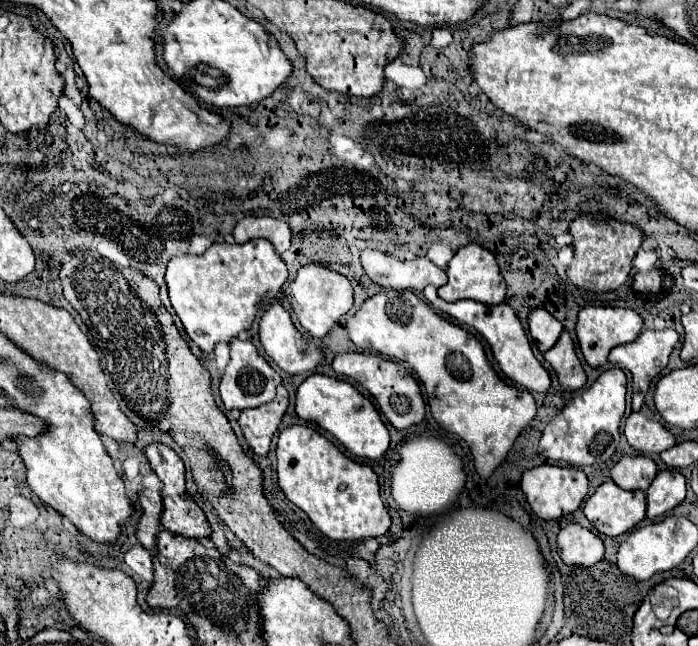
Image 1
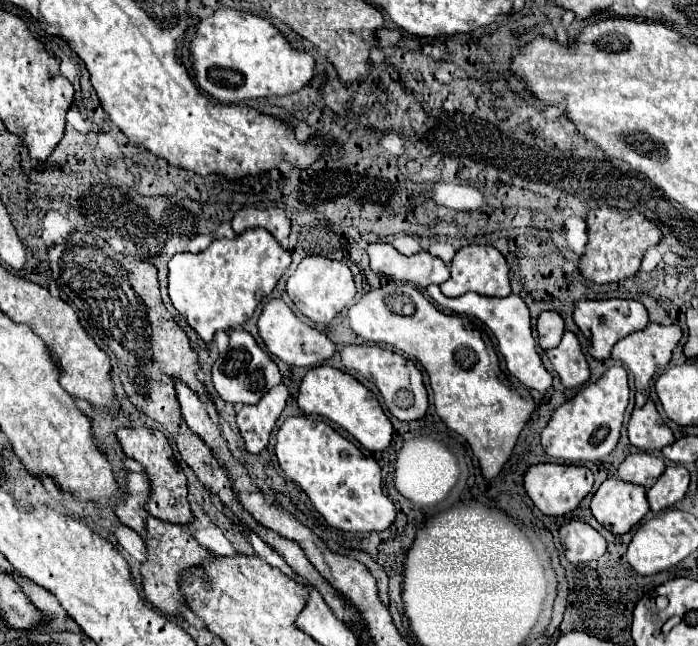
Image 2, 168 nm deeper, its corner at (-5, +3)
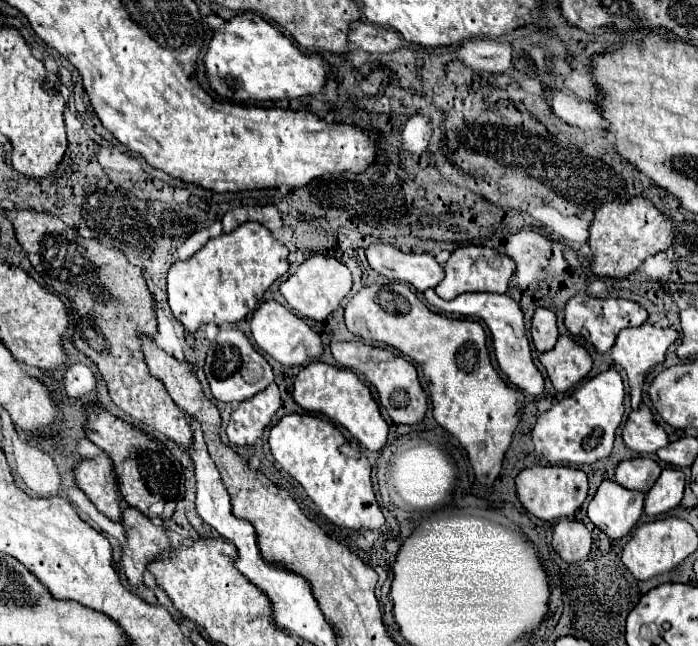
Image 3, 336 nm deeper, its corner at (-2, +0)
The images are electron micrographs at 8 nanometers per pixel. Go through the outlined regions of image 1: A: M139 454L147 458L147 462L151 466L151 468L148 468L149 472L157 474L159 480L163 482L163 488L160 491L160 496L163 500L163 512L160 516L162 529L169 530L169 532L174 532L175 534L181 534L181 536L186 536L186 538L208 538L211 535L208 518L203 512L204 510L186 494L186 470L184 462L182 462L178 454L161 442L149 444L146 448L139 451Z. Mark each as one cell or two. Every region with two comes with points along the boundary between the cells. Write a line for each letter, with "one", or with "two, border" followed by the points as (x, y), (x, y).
A: one

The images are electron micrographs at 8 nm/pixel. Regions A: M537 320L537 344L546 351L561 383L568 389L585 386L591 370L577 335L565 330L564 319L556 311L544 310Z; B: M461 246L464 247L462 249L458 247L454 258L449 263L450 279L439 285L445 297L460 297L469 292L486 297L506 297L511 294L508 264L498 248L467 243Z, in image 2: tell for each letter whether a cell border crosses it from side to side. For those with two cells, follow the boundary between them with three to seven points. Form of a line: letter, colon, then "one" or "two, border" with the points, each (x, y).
A: two, border (565, 330), (560, 342), (545, 350)
B: one

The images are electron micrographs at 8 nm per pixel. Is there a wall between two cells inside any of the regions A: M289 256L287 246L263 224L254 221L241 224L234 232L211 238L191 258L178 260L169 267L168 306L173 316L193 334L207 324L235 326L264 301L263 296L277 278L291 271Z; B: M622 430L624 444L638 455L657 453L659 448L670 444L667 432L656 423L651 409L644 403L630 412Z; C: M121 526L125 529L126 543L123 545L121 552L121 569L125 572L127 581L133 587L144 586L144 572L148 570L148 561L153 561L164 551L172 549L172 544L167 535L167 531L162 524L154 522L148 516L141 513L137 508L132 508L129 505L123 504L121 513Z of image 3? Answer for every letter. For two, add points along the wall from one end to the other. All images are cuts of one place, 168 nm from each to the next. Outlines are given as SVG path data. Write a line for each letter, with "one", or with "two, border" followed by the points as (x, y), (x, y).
A: one
B: one
C: one

